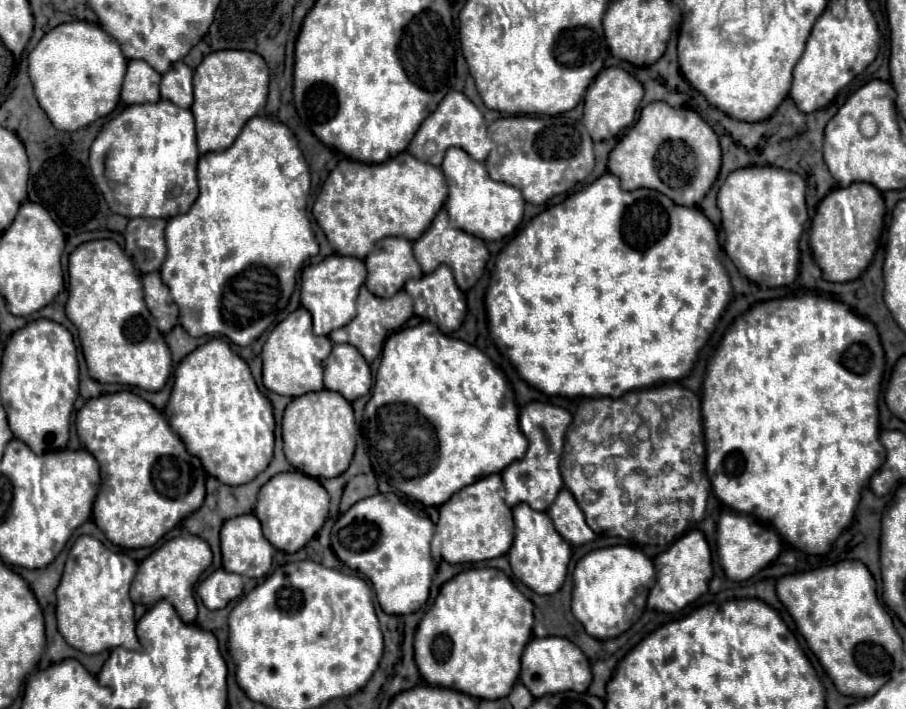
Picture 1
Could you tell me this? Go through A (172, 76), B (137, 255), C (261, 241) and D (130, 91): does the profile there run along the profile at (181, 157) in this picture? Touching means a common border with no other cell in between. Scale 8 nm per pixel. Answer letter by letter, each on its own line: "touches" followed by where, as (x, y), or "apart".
A: touches (174, 103)
B: touches (148, 217)
C: touches (198, 191)
D: touches (142, 103)

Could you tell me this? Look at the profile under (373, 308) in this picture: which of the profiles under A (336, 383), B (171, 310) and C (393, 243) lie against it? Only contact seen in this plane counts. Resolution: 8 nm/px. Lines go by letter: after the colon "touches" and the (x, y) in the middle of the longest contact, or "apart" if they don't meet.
A: touches (356, 348)
B: apart
C: touches (381, 296)

